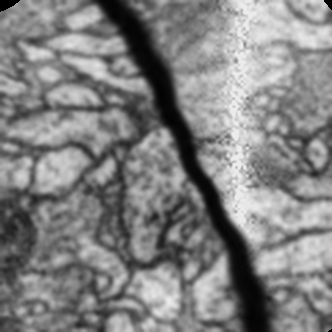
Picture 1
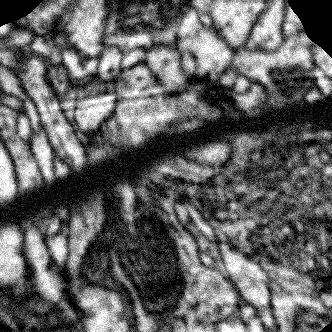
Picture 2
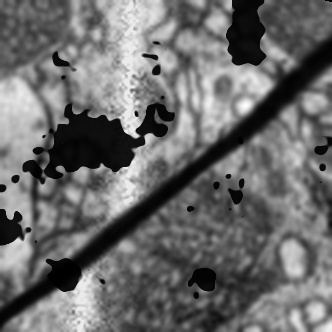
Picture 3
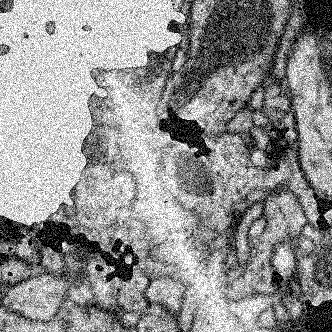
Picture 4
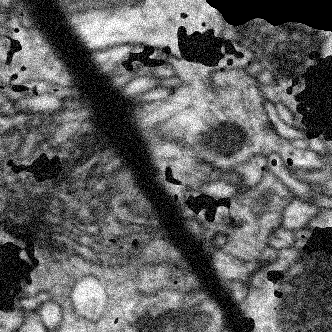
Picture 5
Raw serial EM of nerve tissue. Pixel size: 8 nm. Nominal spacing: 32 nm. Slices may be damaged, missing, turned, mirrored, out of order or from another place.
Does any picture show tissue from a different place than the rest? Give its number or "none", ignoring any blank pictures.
1

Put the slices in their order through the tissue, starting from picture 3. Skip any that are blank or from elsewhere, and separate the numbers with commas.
3, 5, 4, 2

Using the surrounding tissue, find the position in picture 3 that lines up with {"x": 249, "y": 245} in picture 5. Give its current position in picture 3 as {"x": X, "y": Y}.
{"x": 256, "y": 81}

